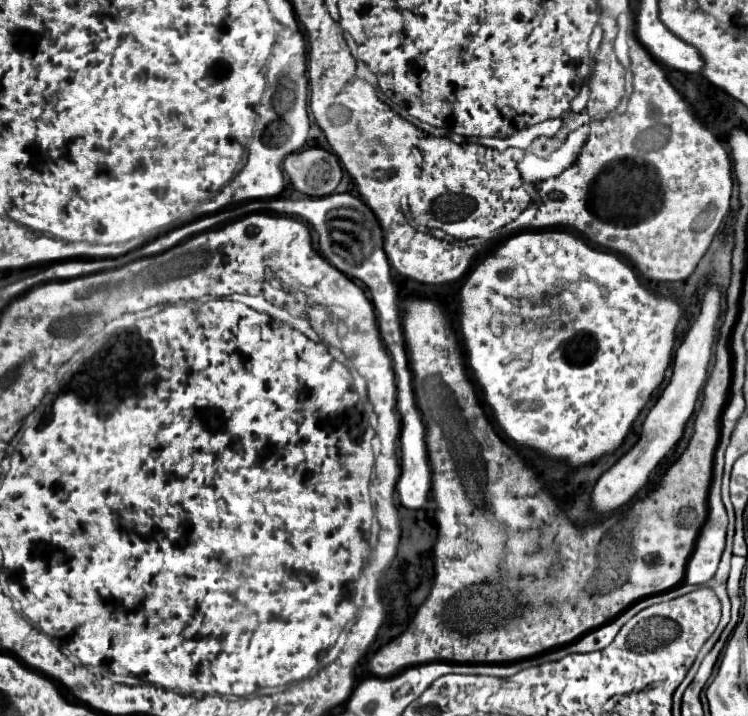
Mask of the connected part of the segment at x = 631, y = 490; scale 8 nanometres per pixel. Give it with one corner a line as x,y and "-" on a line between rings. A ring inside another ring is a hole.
711,288
703,300
703,308
701,308
697,322
693,324
693,328
685,336
683,344
675,352
671,380
669,380
667,388
663,390
661,398
657,400
657,404
647,414
643,428
641,428
639,442
599,478
599,482
593,490
593,496
591,496
591,504
597,512
611,512
611,510
617,510
619,506
627,504
647,484
649,474
661,462
661,458
665,458
671,452
671,448
679,442
685,422
689,420
689,416
695,408
695,400
707,380
707,366
709,366
709,358
711,358
715,324
717,324
717,316
719,316
719,300
721,300
719,290

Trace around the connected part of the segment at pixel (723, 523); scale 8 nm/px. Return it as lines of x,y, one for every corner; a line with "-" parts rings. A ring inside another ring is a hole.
711,482
709,492
709,516
705,526
699,532
697,548
689,560
685,582
687,584
705,584
717,572
723,548
725,548
725,534
727,534
727,512
721,502
719,492

